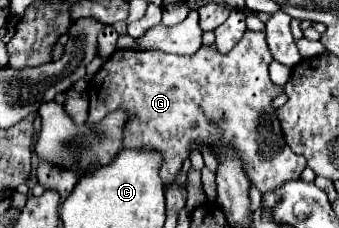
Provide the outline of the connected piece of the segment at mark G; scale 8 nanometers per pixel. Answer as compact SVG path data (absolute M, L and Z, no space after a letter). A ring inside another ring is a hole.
M246 31L244 33L244 37L240 39L240 43L230 51L230 53L226 53L226 55L220 55L218 53L218 49L214 47L214 45L202 45L194 55L190 55L190 57L182 57L182 55L170 55L170 53L160 53L160 51L136 51L136 49L118 49L114 55L110 55L110 59L102 65L102 69L92 77L92 81L90 81L90 85L88 85L88 97L90 97L90 113L88 113L88 125L90 127L94 127L96 123L100 123L110 111L114 111L114 109L118 109L118 107L124 107L124 109L128 109L130 113L132 113L132 117L130 117L130 121L128 121L128 127L126 127L126 131L124 131L124 145L128 147L128 149L156 149L158 153L162 153L162 165L160 165L160 179L164 181L164 183L168 183L168 181L172 181L174 177L176 177L176 173L182 169L182 161L186 159L186 157L190 157L190 151L188 151L188 145L190 145L190 141L192 139L200 139L200 141L204 141L208 147L210 147L210 139L214 137L214 141L216 141L216 135L218 135L218 141L220 141L220 137L222 137L222 141L230 141L236 149L238 149L238 153L240 153L240 157L242 157L242 161L244 161L244 169L246 169L246 173L248 173L248 179L260 189L260 193L268 193L268 191L272 191L272 189L276 189L276 187L280 187L284 181L290 181L290 179L298 179L300 177L300 173L302 173L302 169L306 167L306 161L304 161L304 157L300 157L300 155L296 155L296 153L292 153L292 149L284 143L284 135L282 135L282 129L280 129L280 123L278 123L278 117L276 117L276 111L272 109L272 105L270 105L270 101L276 97L276 95L280 95L282 93L282 87L278 87L278 85L274 85L272 81L270 81L270 75L268 75L268 65L270 65L270 61L272 61L272 53L270 53L270 49L268 49L268 43L266 43L266 35L264 35L264 31Z

